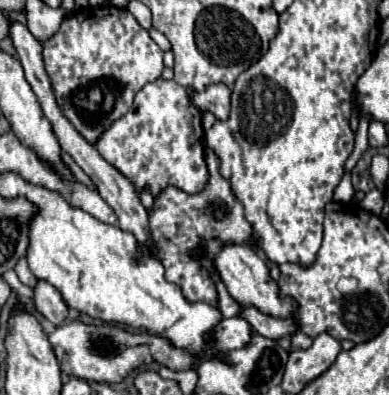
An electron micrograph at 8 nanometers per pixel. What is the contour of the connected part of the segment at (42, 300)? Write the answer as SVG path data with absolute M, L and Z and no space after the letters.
M38 280L34 288L34 304L36 310L54 326L60 326L68 318L68 306L62 302L60 292L48 282Z

